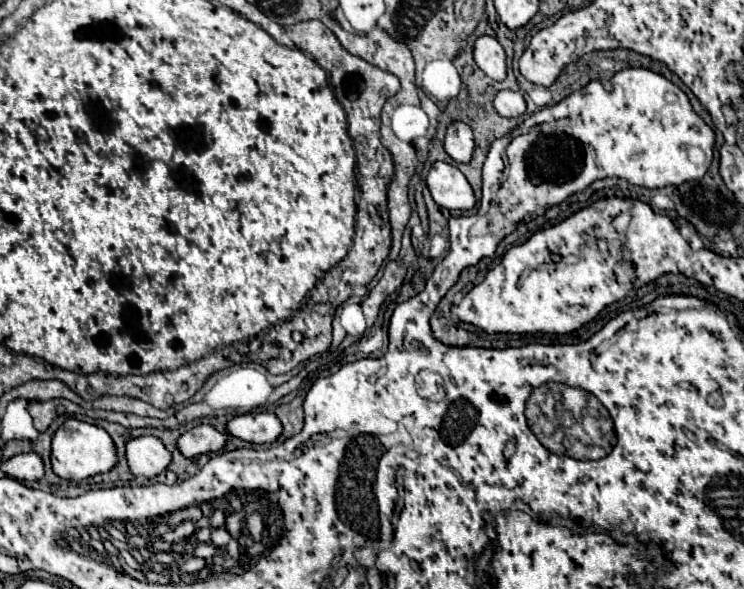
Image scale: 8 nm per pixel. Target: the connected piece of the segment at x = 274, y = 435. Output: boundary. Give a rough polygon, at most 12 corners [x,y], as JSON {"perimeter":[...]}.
{"perimeter":[[276,413],[232,417],[228,433],[248,443],[272,443],[282,435]]}

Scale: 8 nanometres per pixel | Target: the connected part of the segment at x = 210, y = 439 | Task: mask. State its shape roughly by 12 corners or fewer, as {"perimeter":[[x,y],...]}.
{"perimeter":[[198,425],[178,439],[184,457],[224,449],[228,435]]}

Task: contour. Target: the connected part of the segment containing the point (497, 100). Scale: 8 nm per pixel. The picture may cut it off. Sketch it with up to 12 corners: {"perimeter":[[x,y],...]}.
{"perimeter":[[500,91],[494,109],[502,117],[522,117],[526,101],[520,91]]}

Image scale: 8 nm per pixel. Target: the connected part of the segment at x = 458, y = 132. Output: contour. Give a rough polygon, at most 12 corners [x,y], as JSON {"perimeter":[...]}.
{"perimeter":[[448,125],[444,149],[456,163],[474,153],[472,129]]}

